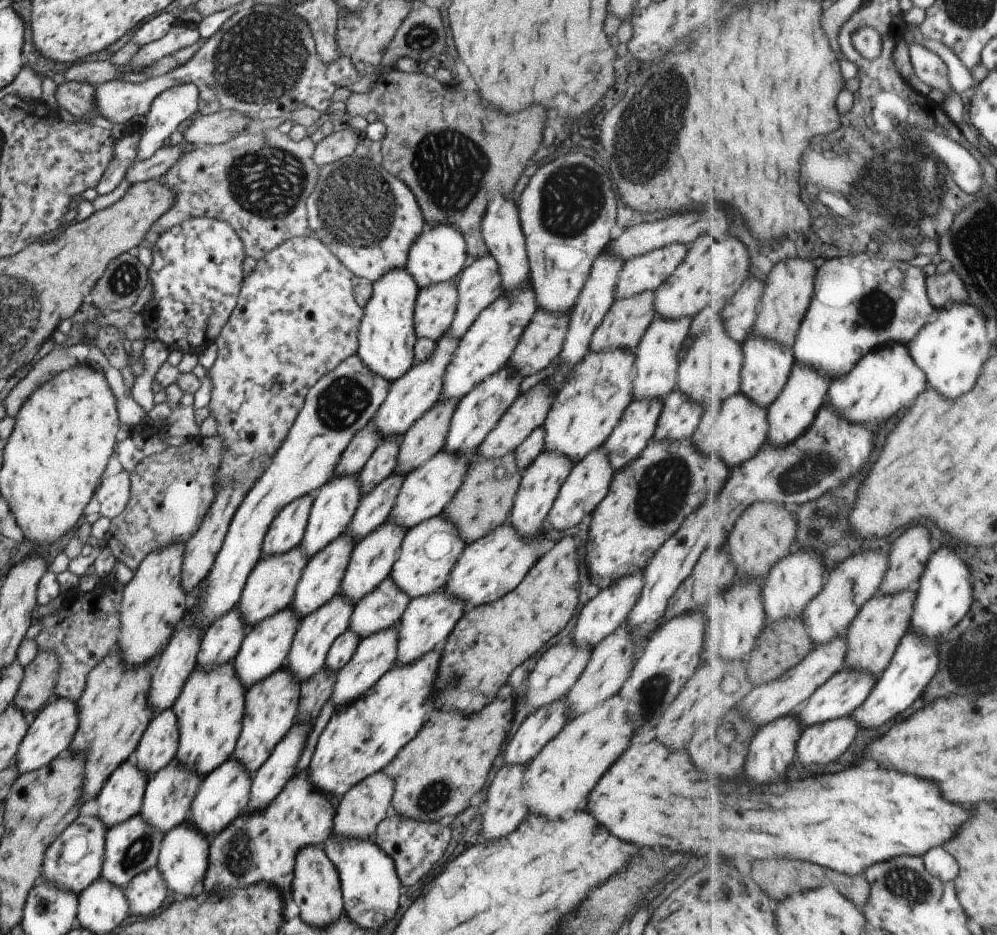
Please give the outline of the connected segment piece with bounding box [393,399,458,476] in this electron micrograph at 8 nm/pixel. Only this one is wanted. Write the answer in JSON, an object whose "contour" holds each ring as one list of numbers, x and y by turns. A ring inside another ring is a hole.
{"contour":[[455,399,438,400,404,432,393,473,405,476,442,449,457,403]]}

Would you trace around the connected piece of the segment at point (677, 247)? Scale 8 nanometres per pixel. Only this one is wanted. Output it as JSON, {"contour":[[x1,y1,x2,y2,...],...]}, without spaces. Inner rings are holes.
{"contour":[[671,243,667,246,631,257,623,262,614,286,614,300,633,296,643,291,655,291,656,288,677,268,687,249,683,243]]}

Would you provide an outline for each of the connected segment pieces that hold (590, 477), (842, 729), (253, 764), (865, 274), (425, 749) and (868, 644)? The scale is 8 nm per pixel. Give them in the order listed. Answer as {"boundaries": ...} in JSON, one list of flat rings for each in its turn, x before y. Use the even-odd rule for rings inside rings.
{"boundaries":[[[603,444,579,459,577,463,573,464,567,478,555,495,546,516,546,526,555,530,567,530,580,522,585,514,591,514,595,505,607,494,609,480,611,480,613,473,614,470,611,468]],[[853,716,839,717,830,722,807,727,798,740,797,758,805,766,831,764,849,750,859,735,860,724]],[[283,666,246,689,241,730,232,756,248,770,249,774,253,774,267,760,273,747,283,738,287,729,294,724,299,692,298,680,292,677]],[[870,252,835,254,818,269,814,298,793,346,796,364,811,365,833,382,838,376,849,374,873,351,895,343,908,345,937,309,928,295,928,278,908,261],[895,267,903,272,899,282,889,276]],[[503,684,499,694,477,714,459,716,459,712,431,710,417,736,399,749,383,772,394,780,391,812,416,821,438,821,468,807,469,798,477,794,487,778,495,758,499,758,513,724,513,689]],[[914,589,899,591,895,594,878,593,868,600,848,629,847,668,880,677,892,663,903,638,911,631,917,598,917,592]]]}

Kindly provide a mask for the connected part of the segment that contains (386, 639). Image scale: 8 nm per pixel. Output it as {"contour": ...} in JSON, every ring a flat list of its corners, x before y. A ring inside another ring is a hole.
{"contour":[[391,625,389,628,360,639,349,662,336,672,336,679,330,694,330,698,334,702,334,708,357,699,363,691,369,690,370,686,373,686,373,683,389,670,389,667,395,664,396,649,398,648,397,625]]}

